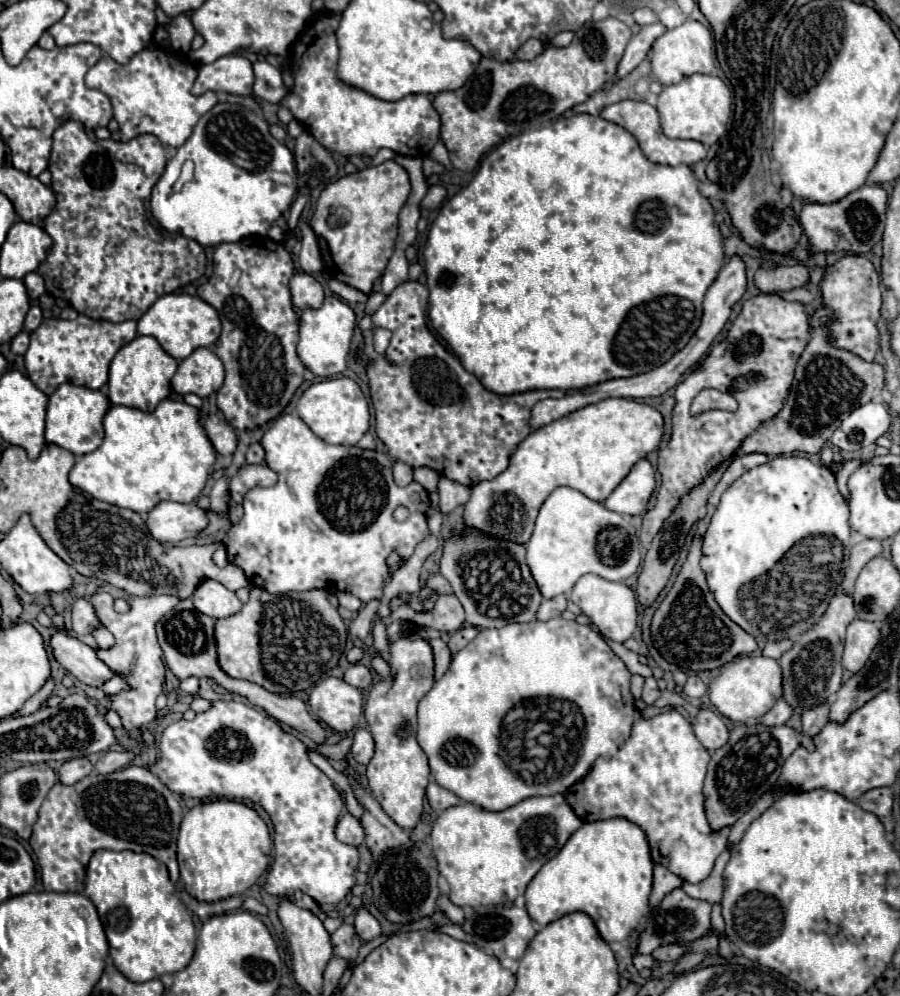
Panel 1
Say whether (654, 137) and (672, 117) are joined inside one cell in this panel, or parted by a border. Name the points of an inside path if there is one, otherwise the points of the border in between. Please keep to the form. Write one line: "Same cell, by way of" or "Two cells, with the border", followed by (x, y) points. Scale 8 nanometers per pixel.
Two cells, with the border (654, 104), (659, 114), (663, 133), (667, 137), (671, 139), (700, 141), (708, 147)

